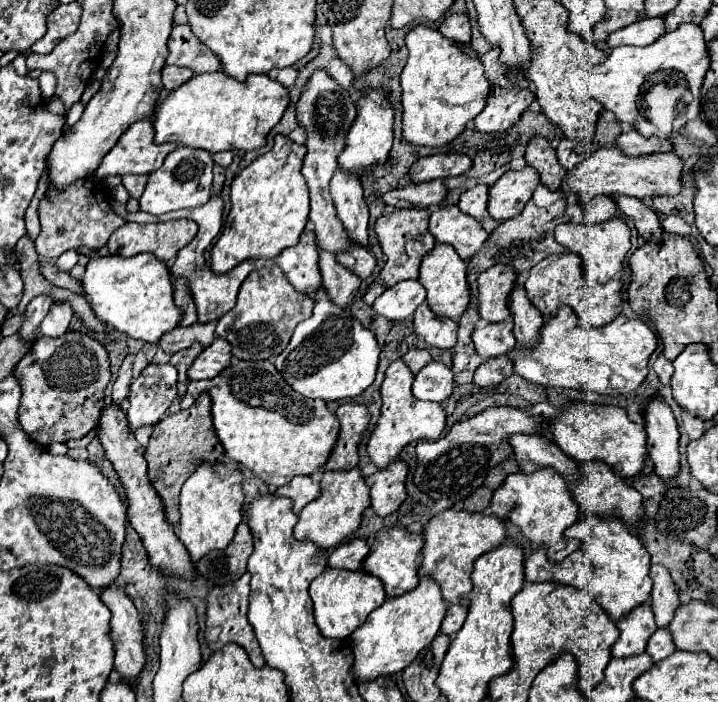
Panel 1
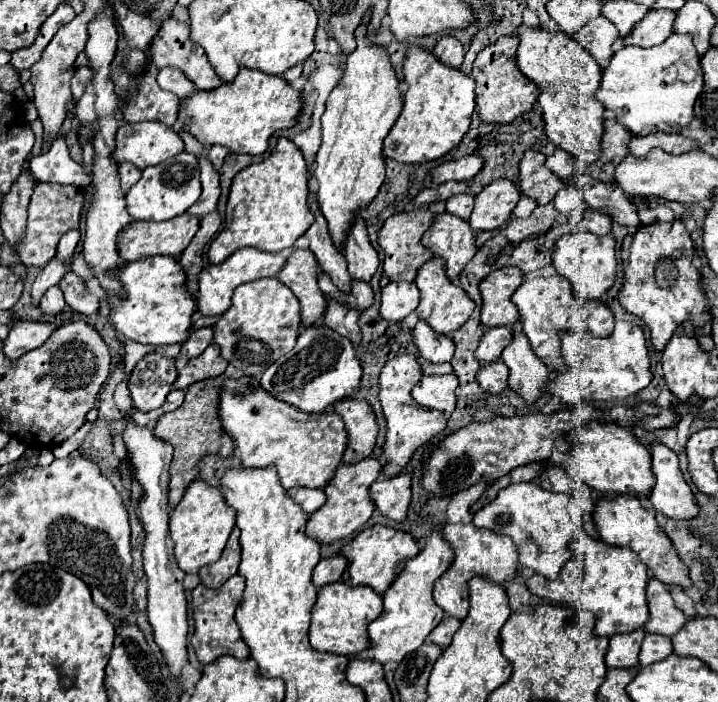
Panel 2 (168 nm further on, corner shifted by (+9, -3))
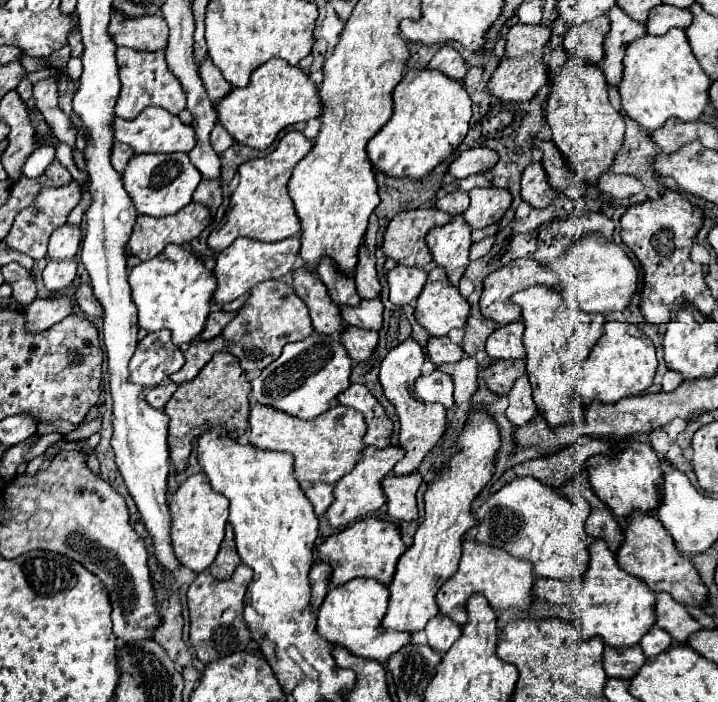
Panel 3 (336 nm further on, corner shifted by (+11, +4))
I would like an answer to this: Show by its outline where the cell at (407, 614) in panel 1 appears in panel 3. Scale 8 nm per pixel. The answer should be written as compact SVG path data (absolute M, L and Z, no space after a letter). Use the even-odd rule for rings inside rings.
M471 411L463 431L457 437L457 451L425 491L425 521L419 525L413 537L413 545L401 555L397 573L393 577L393 583L389 585L391 599L387 615L383 619L385 629L415 633L421 631L427 621L439 613L435 595L441 585L457 573L463 539L469 529L477 525L477 519L471 513L471 503L495 473L499 447L501 435L495 419L485 411Z

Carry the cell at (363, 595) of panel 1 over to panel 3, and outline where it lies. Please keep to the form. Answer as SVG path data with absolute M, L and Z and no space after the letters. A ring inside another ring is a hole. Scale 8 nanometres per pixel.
M353 579L341 587L335 587L327 593L319 613L317 613L317 631L321 637L333 645L349 649L353 655L373 661L387 661L401 647L411 643L411 633L387 631L381 625L389 603L389 589L375 579Z

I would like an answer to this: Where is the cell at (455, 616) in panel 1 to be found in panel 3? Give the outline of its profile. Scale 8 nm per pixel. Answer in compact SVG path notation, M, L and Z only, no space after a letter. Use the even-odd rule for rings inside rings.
M439 613L435 615L427 627L425 627L425 633L427 633L427 643L429 647L433 647L437 653L447 653L451 649L451 645L459 639L461 635L461 627L455 625L447 615Z

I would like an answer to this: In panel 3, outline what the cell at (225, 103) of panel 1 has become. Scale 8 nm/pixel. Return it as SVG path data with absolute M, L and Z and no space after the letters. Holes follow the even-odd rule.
M271 59L251 75L251 83L245 89L233 89L217 105L217 117L229 135L253 149L267 149L281 129L309 121L323 115L323 103L317 85L299 67L291 67L283 59Z

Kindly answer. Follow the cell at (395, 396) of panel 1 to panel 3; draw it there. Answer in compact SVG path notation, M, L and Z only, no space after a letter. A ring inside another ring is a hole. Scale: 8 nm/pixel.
M407 339L405 343L399 343L397 347L393 347L385 359L381 361L381 373L379 373L379 381L383 385L385 397L395 405L399 419L401 419L401 435L399 435L399 445L407 451L405 459L401 459L395 467L393 473L399 475L409 475L413 471L417 471L417 467L421 465L421 461L425 459L425 455L439 443L439 439L443 437L445 429L447 429L447 409L439 403L425 403L419 401L413 395L413 383L419 379L421 375L421 365L425 361L423 349L419 347L419 343L415 339Z

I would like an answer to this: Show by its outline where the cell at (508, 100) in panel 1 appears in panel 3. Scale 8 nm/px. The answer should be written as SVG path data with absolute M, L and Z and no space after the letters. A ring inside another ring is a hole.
M513 25L507 35L505 45L505 57L493 71L489 79L489 91L491 95L499 97L501 101L527 101L531 99L547 81L547 67L543 65L543 47L551 39L551 29L547 25Z

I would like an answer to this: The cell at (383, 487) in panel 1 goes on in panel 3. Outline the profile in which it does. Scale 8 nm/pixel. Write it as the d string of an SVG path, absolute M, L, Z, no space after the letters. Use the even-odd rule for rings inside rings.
M387 475L383 479L383 489L387 495L387 513L401 521L413 521L417 519L417 489L421 485L421 475L405 475L395 477Z

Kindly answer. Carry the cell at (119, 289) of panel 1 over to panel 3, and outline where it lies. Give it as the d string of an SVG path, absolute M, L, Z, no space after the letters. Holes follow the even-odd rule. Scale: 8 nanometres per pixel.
M169 245L159 257L143 261L131 269L131 289L133 303L139 311L139 327L145 331L169 329L175 345L189 343L199 337L211 311L215 287L217 279L213 271L205 269L203 259L191 251L185 251L183 245Z

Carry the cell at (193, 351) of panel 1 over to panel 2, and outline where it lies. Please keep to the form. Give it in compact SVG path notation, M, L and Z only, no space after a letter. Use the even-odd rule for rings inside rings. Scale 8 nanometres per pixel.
M199 328L199 330L193 330L189 334L189 338L181 344L181 354L187 356L187 360L199 356L209 344L211 344L213 336L211 336L211 328Z

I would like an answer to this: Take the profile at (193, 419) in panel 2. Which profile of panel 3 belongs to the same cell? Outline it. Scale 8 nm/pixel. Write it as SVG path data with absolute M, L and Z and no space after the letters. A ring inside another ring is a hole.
M219 351L213 359L199 371L193 381L185 381L179 385L175 395L165 405L165 413L169 415L169 451L171 461L177 471L185 471L187 457L191 453L191 443L215 425L225 425L233 439L241 437L249 425L249 405L251 405L251 383L247 373L241 369L237 359L229 351Z

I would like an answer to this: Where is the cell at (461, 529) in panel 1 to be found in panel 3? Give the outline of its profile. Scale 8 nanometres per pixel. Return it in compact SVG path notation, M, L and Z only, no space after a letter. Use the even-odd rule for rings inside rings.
M465 539L463 549L463 561L459 565L457 575L453 575L437 593L437 605L439 611L445 613L449 619L453 619L457 625L467 623L467 599L475 593L485 595L489 605L499 613L507 609L515 611L529 611L533 601L533 563L519 561L511 555L507 555L501 549L493 549L487 545L477 545L477 541Z

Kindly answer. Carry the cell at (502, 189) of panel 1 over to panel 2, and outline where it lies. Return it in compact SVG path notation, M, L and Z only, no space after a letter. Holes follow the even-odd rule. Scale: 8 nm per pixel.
M499 178L499 182L487 184L475 196L475 208L469 218L469 224L475 232L479 230L495 230L503 226L513 208L521 198L521 190L507 178Z

